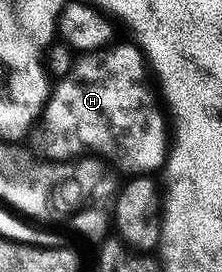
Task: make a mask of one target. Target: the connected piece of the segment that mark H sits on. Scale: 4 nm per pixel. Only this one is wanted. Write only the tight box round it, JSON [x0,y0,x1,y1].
[39,44,167,176]

